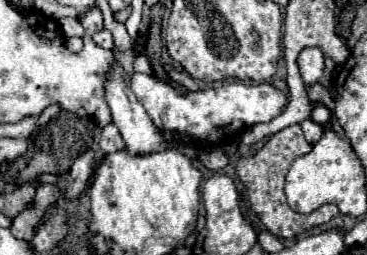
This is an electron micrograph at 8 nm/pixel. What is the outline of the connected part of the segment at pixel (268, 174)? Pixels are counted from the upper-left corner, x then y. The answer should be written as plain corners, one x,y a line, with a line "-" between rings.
289,125
285,129
281,129
279,133
271,135
269,141
263,145
263,149
253,155
253,157
245,157
237,163
237,175
243,181
245,189
247,189
247,199
251,209
257,213
257,217
261,219
261,223
265,225
267,231
271,231
275,237
279,239
293,239
299,233
315,227
315,225
323,225
329,223
331,219
339,217
339,209
335,205
321,205
317,211
309,213
309,215
301,215
295,213
285,199
285,175
289,171
289,167
293,165
293,161
305,153
309,153
311,145
307,145
301,125

